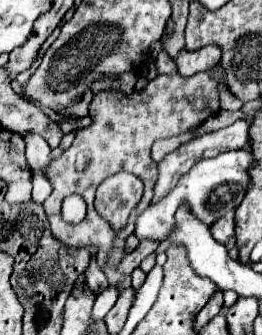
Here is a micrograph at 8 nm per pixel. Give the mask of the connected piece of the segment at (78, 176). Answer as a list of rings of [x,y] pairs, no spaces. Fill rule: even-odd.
[[[214,68],[210,72],[198,72],[190,78],[184,78],[180,74],[172,74],[172,76],[162,74],[162,76],[156,76],[152,82],[148,82],[144,90],[140,92],[132,90],[130,96],[116,90],[104,90],[94,94],[90,102],[92,124],[88,128],[78,130],[72,146],[60,158],[56,158],[52,166],[48,166],[46,170],[46,176],[54,186],[52,194],[44,202],[44,210],[50,222],[52,234],[66,246],[74,246],[74,248],[96,246],[98,252],[108,252],[114,238],[126,240],[134,232],[136,216],[150,204],[150,198],[154,194],[154,178],[158,176],[158,166],[150,156],[152,144],[158,138],[178,136],[202,124],[208,116],[218,114],[220,110],[218,84],[222,80],[224,80],[222,68]],[[122,170],[142,178],[144,196],[138,202],[138,206],[132,210],[128,224],[116,232],[94,210],[94,192],[108,176]],[[70,194],[80,194],[88,204],[88,216],[78,226],[66,224],[62,220],[62,200]]]

